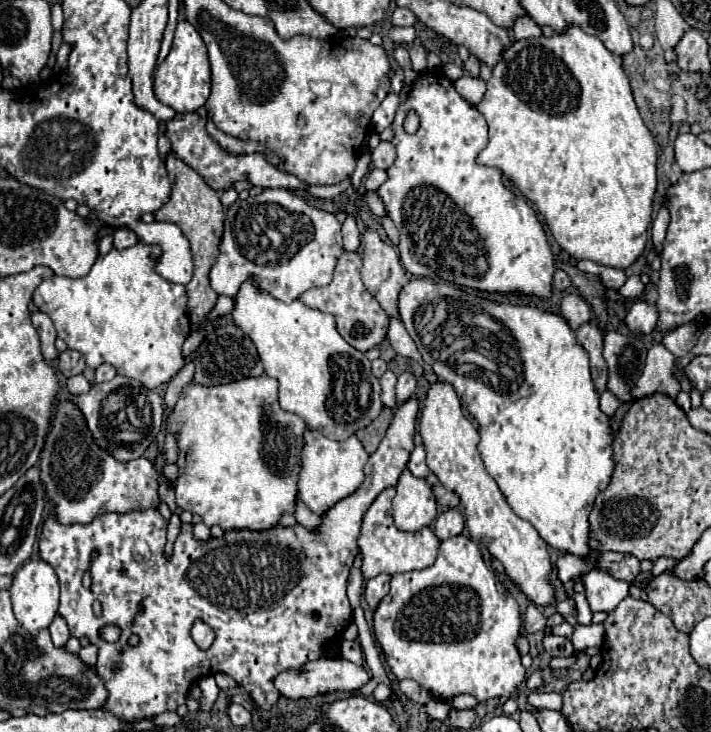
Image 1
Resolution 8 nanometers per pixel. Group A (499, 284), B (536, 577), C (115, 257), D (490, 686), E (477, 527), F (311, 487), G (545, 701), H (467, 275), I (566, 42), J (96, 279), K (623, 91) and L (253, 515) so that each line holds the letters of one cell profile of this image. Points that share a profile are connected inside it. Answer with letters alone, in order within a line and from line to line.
A H
B E
C J
D
F
G
I K
L

